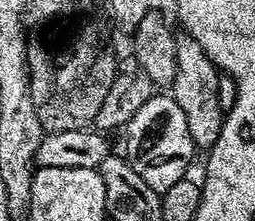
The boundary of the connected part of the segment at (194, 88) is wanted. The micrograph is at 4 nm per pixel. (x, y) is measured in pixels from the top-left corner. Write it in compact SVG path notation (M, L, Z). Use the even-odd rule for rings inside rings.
M185 34L175 35L176 42L176 76L168 85L169 95L174 97L176 106L184 110L184 118L188 121L188 134L192 134L195 149L208 150L220 138L220 130L224 119L224 104L218 93L218 76L220 69L206 56L206 52L196 42L196 38Z

